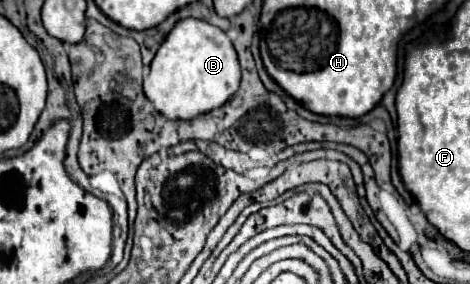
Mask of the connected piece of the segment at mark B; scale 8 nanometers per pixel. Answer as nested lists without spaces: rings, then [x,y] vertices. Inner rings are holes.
[[[185,18],[167,34],[155,54],[143,88],[151,104],[167,118],[193,118],[223,106],[239,88],[241,68],[227,34],[205,20]]]

